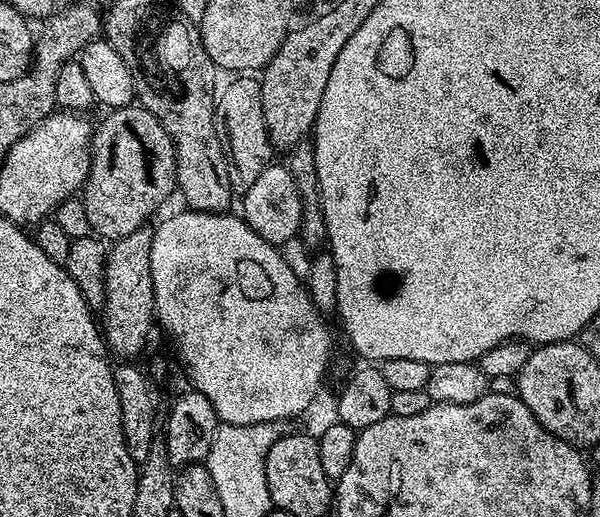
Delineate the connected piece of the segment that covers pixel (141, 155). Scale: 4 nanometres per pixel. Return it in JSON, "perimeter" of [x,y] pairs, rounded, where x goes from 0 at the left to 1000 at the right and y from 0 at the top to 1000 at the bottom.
{"perimeter":[[[233,205],[192,209],[182,226],[157,246],[148,282],[148,340],[142,348],[138,385],[145,398],[145,422],[152,429],[153,455],[193,468],[212,453],[225,453],[243,439],[248,416],[290,369],[293,344],[293,288],[267,230]]]}

